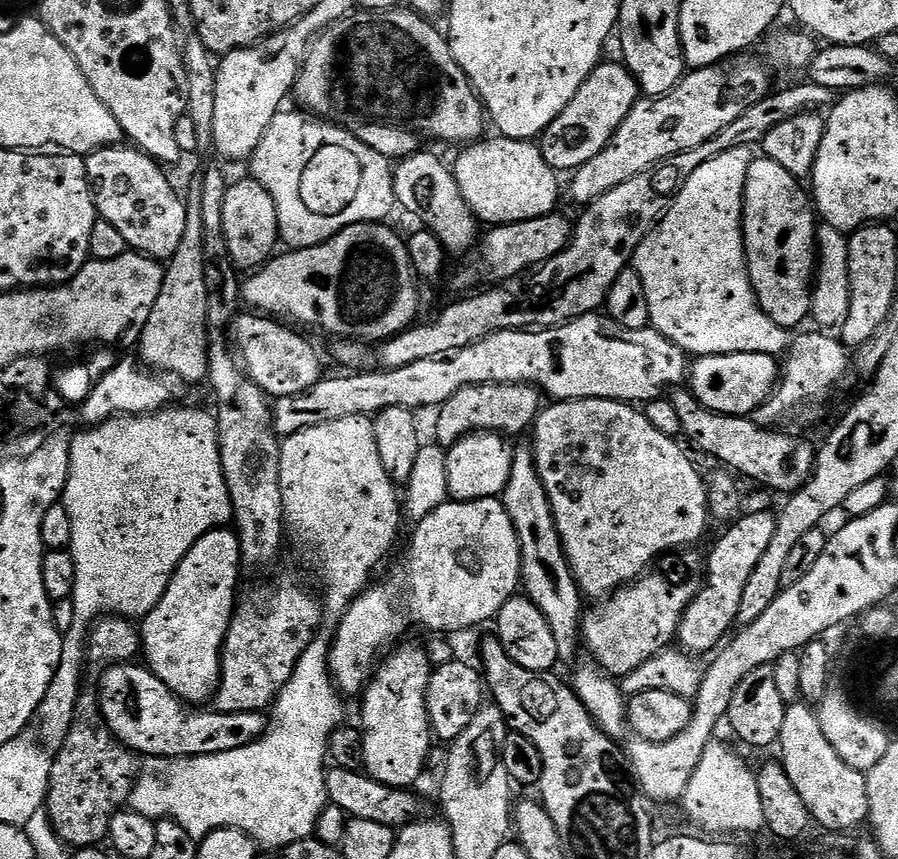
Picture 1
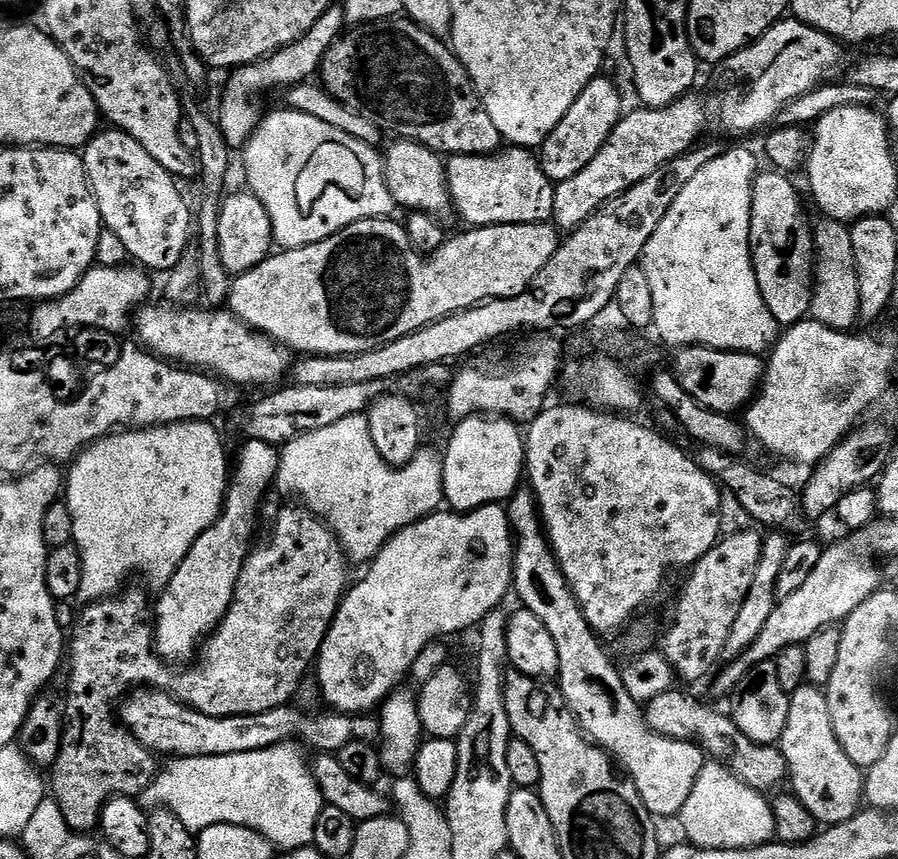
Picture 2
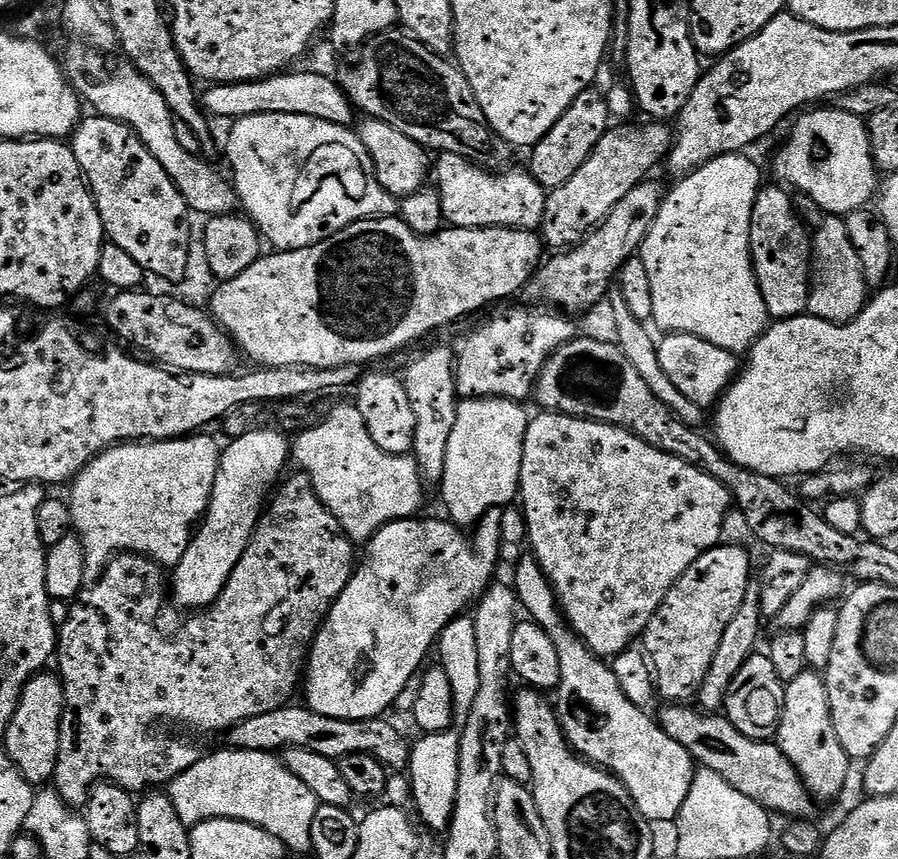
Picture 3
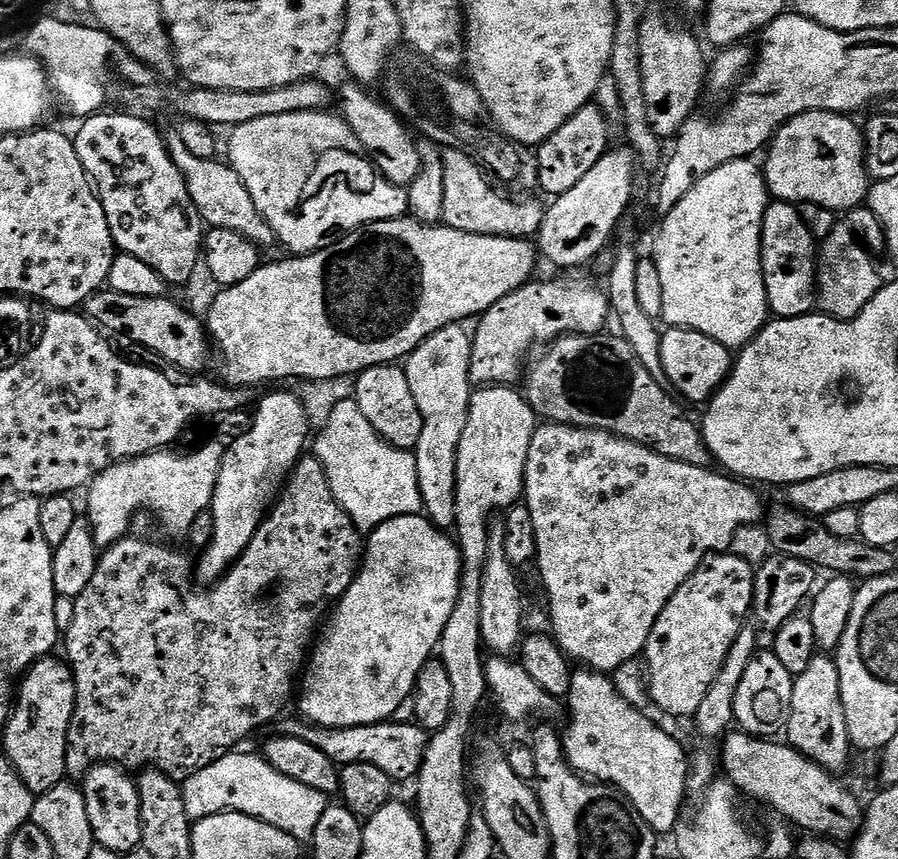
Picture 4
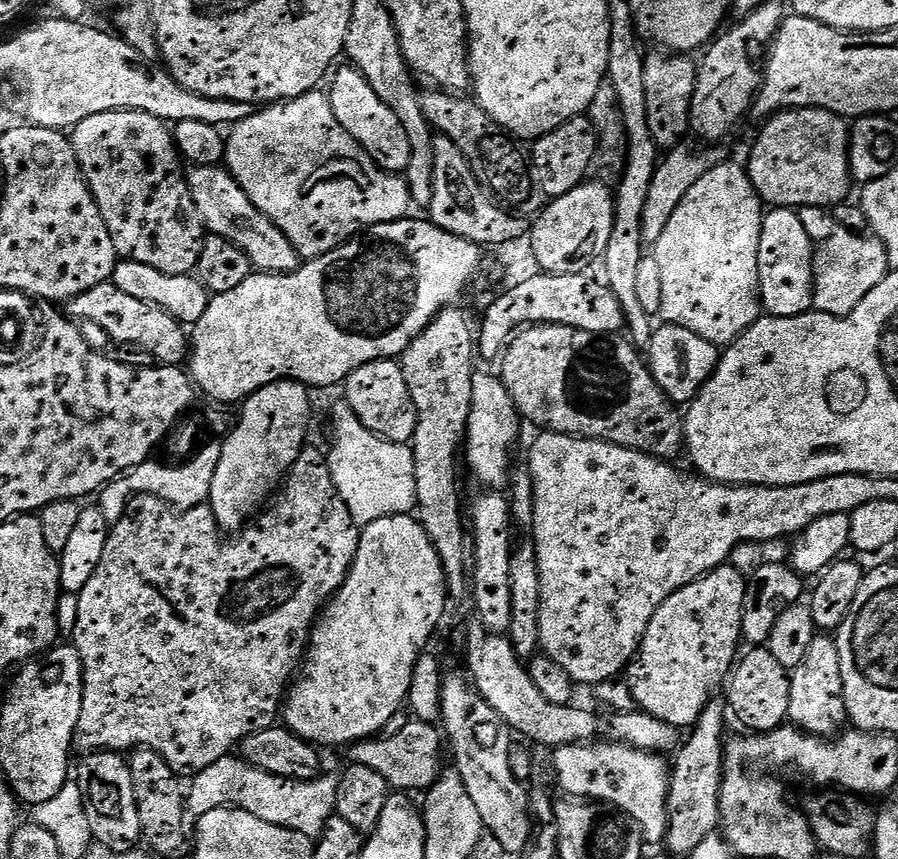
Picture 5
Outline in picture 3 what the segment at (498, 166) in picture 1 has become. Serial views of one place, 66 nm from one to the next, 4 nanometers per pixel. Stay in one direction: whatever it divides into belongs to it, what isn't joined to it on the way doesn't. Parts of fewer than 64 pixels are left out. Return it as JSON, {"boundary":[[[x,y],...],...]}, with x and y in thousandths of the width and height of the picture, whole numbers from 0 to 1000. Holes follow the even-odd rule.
{"boundary":[[[500,177],[489,178],[487,186],[490,187],[483,191],[483,210],[486,205],[494,255],[502,264],[597,268],[605,262],[610,224],[594,207],[591,199],[543,200],[519,184]]]}

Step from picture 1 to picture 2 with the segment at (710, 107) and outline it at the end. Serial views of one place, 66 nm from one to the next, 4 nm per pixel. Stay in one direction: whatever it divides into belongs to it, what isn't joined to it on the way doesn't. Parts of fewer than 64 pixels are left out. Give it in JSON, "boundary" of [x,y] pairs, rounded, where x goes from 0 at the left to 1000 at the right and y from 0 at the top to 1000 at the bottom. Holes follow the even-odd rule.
{"boundary":[[[775,109],[755,114],[741,126],[713,123],[709,127],[709,130],[700,129],[692,134],[688,147],[684,147],[670,175],[666,175],[666,179],[661,179],[661,184],[657,184],[657,189],[653,189],[653,193],[648,193],[648,198],[639,203],[639,207],[630,207],[618,215],[615,256],[620,265],[645,265],[675,235],[702,221],[706,212],[724,207],[724,203],[728,203],[728,198],[733,198],[742,189],[776,171],[781,162],[778,158],[784,154],[784,121]]]}

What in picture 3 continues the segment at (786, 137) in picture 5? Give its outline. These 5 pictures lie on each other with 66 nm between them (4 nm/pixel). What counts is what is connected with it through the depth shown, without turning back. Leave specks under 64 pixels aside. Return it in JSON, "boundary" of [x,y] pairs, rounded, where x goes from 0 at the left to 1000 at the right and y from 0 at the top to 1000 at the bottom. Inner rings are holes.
{"boundary":[[[913,123],[908,128],[896,129],[891,137],[860,191],[861,203],[866,208],[874,210],[869,212],[879,220],[896,224],[899,228],[906,231],[906,235],[915,240],[919,249],[942,254],[958,242],[967,242],[978,224],[978,197],[976,185],[971,183],[971,162],[967,155],[965,143],[959,136],[942,133],[929,123]]]}

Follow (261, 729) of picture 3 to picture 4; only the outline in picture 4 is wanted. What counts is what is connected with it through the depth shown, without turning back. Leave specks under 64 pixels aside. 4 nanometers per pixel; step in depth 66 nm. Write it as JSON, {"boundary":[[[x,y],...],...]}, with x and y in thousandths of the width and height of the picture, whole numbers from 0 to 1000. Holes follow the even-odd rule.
{"boundary":[[[329,837],[315,839],[315,843],[317,842],[314,847],[315,856],[336,859],[345,864],[345,868],[354,868],[354,873],[359,873],[359,878],[363,878],[363,882],[367,882],[375,892],[394,887],[412,887],[412,892],[421,892],[421,896],[427,896],[438,910],[462,909],[468,902],[472,881],[477,878],[478,853],[462,841],[455,841],[455,843],[429,841],[389,847],[354,847],[351,843],[342,842],[337,837]]]}

